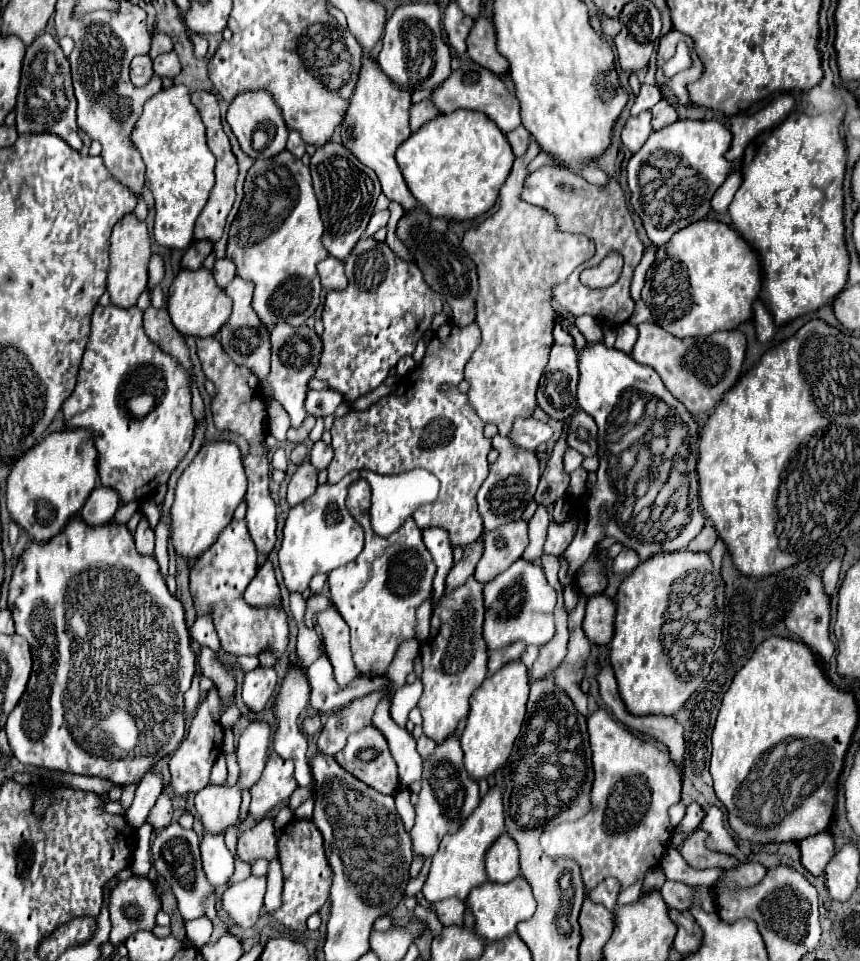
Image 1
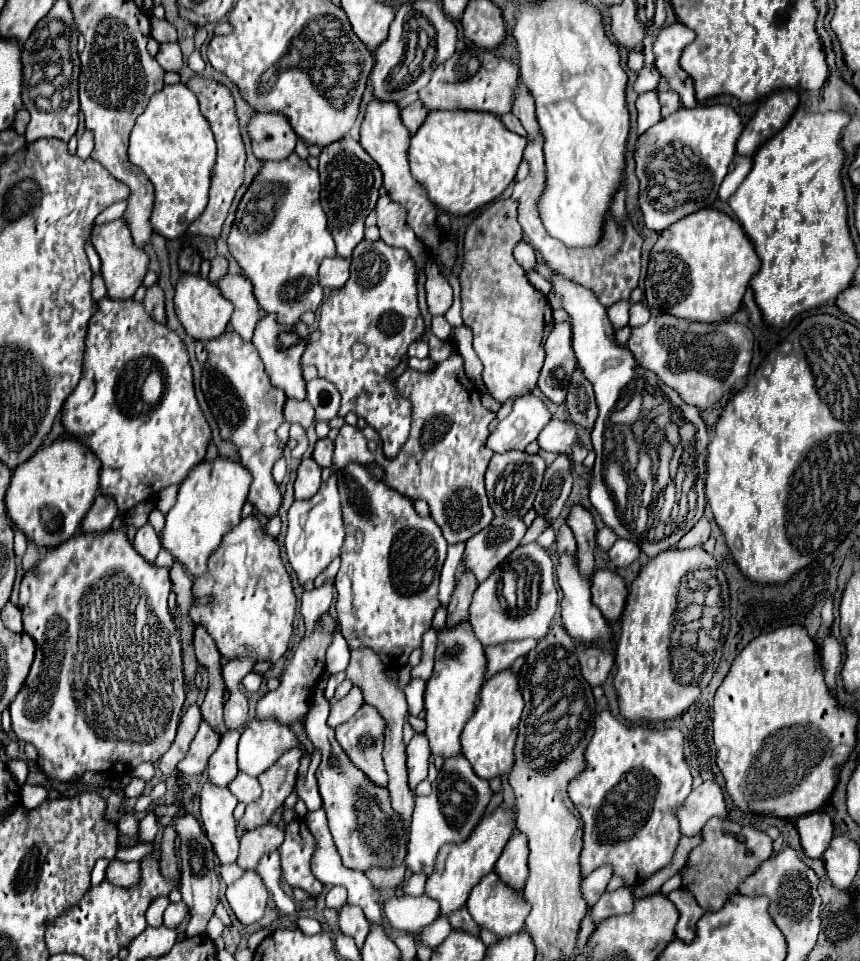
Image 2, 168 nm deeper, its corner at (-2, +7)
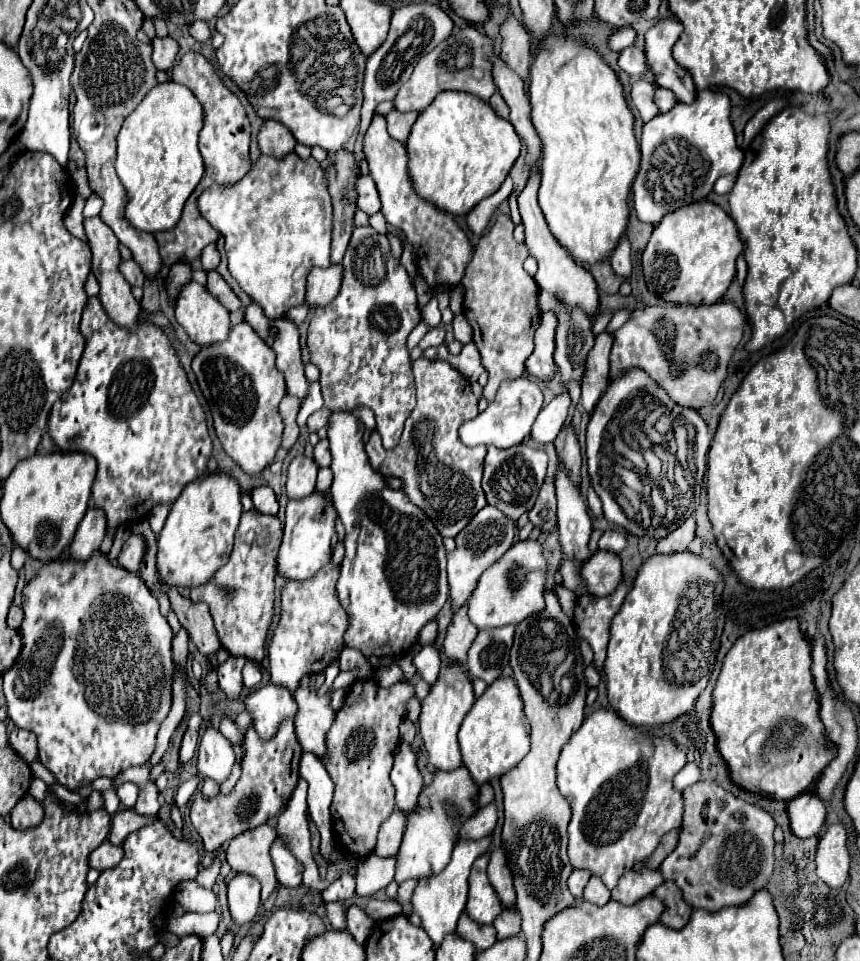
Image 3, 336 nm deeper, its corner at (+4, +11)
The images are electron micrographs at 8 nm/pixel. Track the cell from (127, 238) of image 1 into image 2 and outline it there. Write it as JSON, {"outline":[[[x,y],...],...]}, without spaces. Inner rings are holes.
{"outline":[[[118,219],[118,221],[94,227],[92,245],[94,245],[96,253],[102,259],[102,277],[104,277],[104,283],[108,287],[108,297],[110,299],[128,299],[128,297],[132,297],[144,281],[144,275],[146,275],[148,265],[150,265],[150,257],[144,253],[144,249],[140,249],[132,241],[128,223],[124,219]]]}

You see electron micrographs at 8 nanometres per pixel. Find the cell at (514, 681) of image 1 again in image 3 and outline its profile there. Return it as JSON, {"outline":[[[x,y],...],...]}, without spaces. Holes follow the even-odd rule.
{"outline":[[[500,677],[488,685],[484,695],[476,699],[474,707],[464,717],[458,739],[464,767],[470,771],[476,785],[504,775],[526,757],[530,751],[530,723],[524,715],[520,691],[512,677]]]}

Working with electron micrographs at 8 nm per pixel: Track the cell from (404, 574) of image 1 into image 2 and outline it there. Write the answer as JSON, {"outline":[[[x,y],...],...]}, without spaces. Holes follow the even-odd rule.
{"outline":[[[348,463],[338,471],[338,487],[342,495],[342,513],[346,523],[346,541],[342,547],[342,565],[334,579],[336,585],[336,611],[340,631],[350,647],[370,647],[388,671],[400,671],[414,649],[420,647],[422,633],[430,629],[434,611],[440,607],[438,581],[440,569],[446,559],[446,547],[440,527],[432,517],[420,517],[414,503],[392,491],[388,485],[372,479],[368,469],[360,463]]]}

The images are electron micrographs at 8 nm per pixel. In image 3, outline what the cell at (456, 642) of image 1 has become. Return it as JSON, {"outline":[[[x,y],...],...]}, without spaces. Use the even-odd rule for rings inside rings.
{"outline":[[[450,663],[446,669],[440,671],[438,681],[432,685],[430,695],[422,701],[422,713],[420,713],[420,723],[418,723],[422,739],[424,739],[424,749],[428,753],[428,763],[434,769],[452,771],[462,765],[462,755],[460,755],[456,735],[466,713],[474,705],[474,701],[476,699],[474,699],[474,691],[472,691],[472,683],[468,679],[466,667]]]}

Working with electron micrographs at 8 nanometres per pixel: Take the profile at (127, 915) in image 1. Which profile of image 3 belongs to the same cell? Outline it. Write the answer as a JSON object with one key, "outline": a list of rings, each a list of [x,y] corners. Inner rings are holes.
{"outline":[[[106,839],[106,843],[102,843],[100,847],[96,847],[94,853],[90,853],[88,863],[90,863],[92,869],[104,871],[104,869],[108,869],[108,867],[116,867],[122,857],[124,857],[122,847],[112,845],[112,843]]]}

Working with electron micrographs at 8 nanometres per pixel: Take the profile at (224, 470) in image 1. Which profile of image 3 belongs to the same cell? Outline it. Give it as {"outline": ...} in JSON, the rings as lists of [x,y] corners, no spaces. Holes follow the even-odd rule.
{"outline":[[[226,473],[202,475],[186,485],[182,495],[170,507],[164,529],[158,535],[156,571],[164,583],[174,587],[200,587],[214,577],[222,565],[228,563],[234,545],[234,533],[242,515],[240,487],[236,479]]]}

